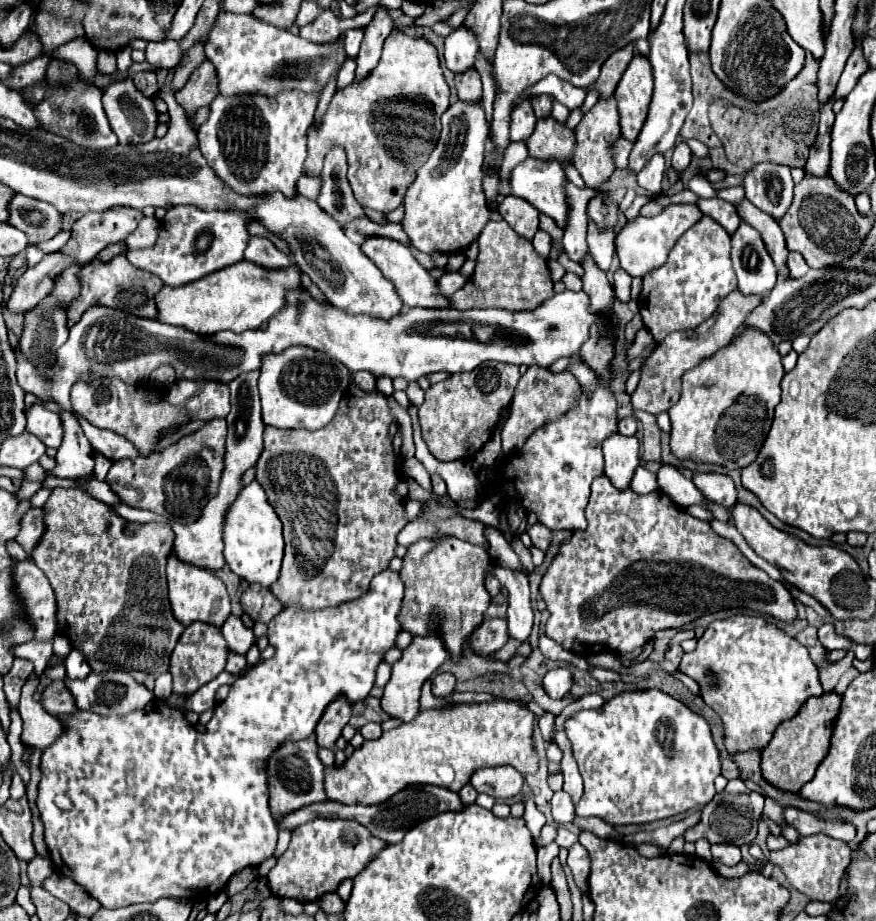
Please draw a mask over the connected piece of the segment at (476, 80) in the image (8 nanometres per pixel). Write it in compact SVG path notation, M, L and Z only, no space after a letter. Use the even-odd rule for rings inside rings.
M477 71L463 73L461 77L455 77L457 95L463 103L479 103L481 101L481 77Z

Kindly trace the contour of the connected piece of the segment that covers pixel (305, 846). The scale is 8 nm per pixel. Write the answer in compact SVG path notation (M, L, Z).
M313 819L293 831L287 851L271 869L267 883L275 897L297 899L301 903L317 901L323 893L335 893L339 883L359 875L365 865L385 847L385 843L369 833L357 821Z

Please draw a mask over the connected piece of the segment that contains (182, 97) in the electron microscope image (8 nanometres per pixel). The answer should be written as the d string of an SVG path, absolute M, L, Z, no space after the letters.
M203 61L197 67L197 73L193 73L193 77L189 77L185 87L175 95L177 103L185 109L185 115L187 115L187 121L191 127L195 127L195 123L193 123L195 113L201 107L209 107L211 101L217 97L217 93L219 93L217 85L219 85L219 79L213 69L213 63Z

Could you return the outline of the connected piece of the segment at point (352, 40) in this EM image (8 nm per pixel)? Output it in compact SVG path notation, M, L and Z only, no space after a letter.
M363 29L345 31L345 55L347 55L347 59L355 59L357 57L361 39L363 39Z

